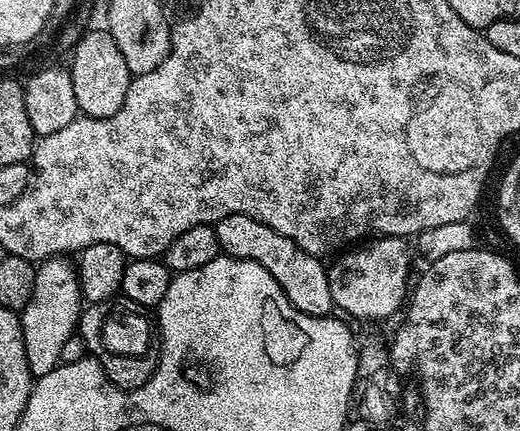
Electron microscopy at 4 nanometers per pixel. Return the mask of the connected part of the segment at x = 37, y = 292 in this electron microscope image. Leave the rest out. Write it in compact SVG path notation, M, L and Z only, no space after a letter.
M60 256L38 263L33 296L21 312L19 323L25 340L25 356L35 378L53 372L53 368L60 365L61 348L65 340L76 337L79 314L85 305L83 294L79 291L79 271L67 262L70 261Z

